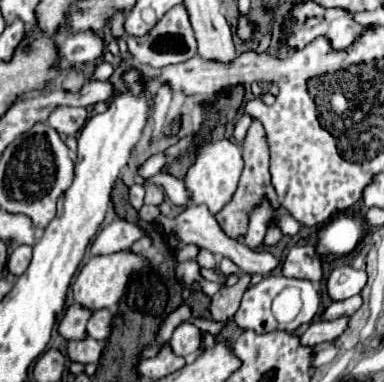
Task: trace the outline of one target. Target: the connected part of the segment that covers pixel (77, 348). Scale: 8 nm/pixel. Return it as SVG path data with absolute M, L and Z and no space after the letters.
M83 338L83 340L69 340L67 346L67 358L71 362L81 362L81 364L89 364L89 362L99 362L101 358L101 350L103 350L103 344L97 342L97 340L91 340L91 338Z

